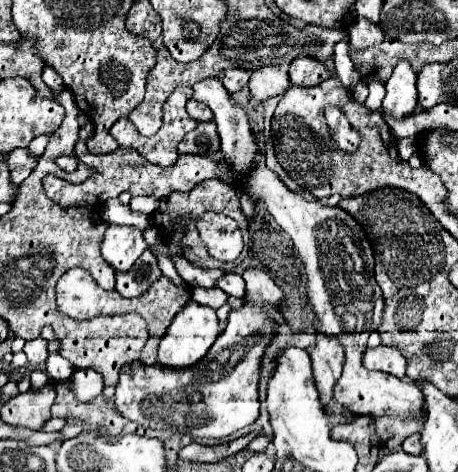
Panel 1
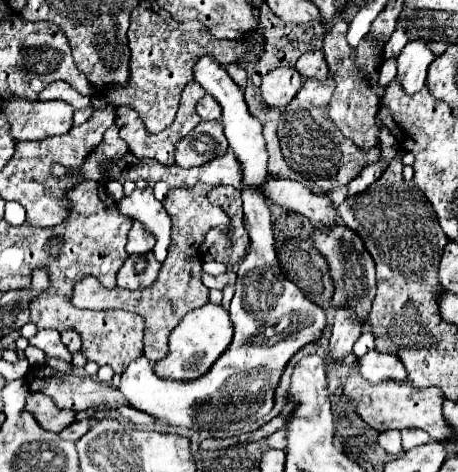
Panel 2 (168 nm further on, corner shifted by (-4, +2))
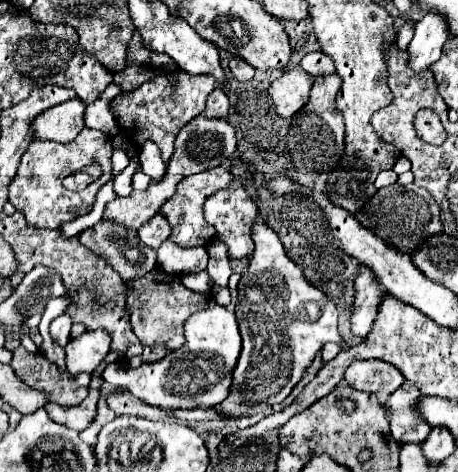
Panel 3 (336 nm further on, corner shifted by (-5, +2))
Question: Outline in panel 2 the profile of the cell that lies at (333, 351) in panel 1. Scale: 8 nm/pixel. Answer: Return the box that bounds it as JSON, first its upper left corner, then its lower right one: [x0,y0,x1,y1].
[329,307,363,361]

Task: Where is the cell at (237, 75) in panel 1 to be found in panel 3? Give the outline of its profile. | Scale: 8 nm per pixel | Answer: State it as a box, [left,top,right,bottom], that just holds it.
[228,57,254,83]

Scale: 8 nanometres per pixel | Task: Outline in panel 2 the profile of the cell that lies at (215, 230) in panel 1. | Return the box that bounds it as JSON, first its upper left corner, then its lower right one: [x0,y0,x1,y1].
[73,183,230,363]

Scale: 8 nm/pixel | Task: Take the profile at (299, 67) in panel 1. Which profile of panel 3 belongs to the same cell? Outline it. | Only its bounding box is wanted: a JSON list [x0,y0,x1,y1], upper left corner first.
[300,51,334,77]

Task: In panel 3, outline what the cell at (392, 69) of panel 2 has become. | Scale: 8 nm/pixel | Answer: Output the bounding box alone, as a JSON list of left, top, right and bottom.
[396,21,416,51]

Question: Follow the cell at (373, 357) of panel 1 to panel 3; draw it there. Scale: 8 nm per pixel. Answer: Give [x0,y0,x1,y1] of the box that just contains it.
[346,359,404,395]

